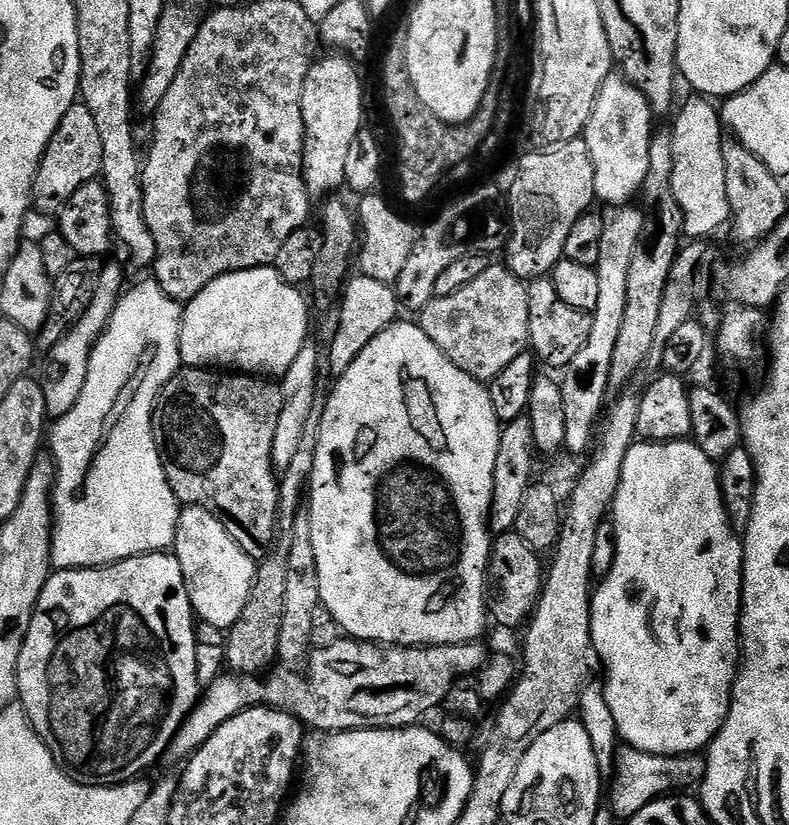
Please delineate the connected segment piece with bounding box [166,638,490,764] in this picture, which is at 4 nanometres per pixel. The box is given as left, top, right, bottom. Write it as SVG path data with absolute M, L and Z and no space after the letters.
M351 638L339 639L325 648L317 647L309 655L305 676L299 676L299 671L291 667L280 666L267 673L268 680L255 675L218 677L203 689L196 707L176 731L166 760L172 764L187 761L222 722L257 706L279 708L320 734L352 732L356 728L410 728L419 725L427 712L443 705L453 684L475 677L490 655L483 639L464 644L430 644L426 648L384 647Z

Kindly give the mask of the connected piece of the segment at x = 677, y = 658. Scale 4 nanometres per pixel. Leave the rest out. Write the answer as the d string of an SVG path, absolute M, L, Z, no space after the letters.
M691 439L671 440L665 444L653 444L651 442L634 443L626 454L625 461L622 462L621 480L618 482L616 500L611 507L610 523L616 530L616 557L614 558L614 566L608 571L607 576L599 581L598 587L592 592L592 646L599 663L600 660L604 663L604 677L602 677L604 697L610 706L610 714L614 716L617 737L625 745L637 748L640 751L649 752L650 754L691 756L707 749L712 739L720 732L720 728L724 724L724 719L727 718L728 711L732 705L732 684L736 680L736 670L740 663L740 588L744 585L744 545L741 537L732 529L732 523L728 520L726 508L720 494L720 477L717 465L710 458L706 458L706 454L702 454L702 450L698 450L698 446Z

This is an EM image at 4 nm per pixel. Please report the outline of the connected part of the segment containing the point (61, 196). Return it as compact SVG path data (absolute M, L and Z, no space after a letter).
M77 102L62 114L62 122L58 122L58 130L50 138L44 156L36 171L36 181L32 187L32 203L35 211L44 216L55 217L70 198L82 186L101 175L102 137L98 134L98 125L94 122L90 110L82 102Z

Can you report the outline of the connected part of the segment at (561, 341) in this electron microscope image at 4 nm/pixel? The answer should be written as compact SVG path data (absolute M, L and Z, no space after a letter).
M541 278L528 284L528 297L530 298L530 334L528 347L531 355L541 365L548 368L563 370L574 362L574 358L586 346L590 338L592 313L574 310L574 306L562 302L550 278Z

